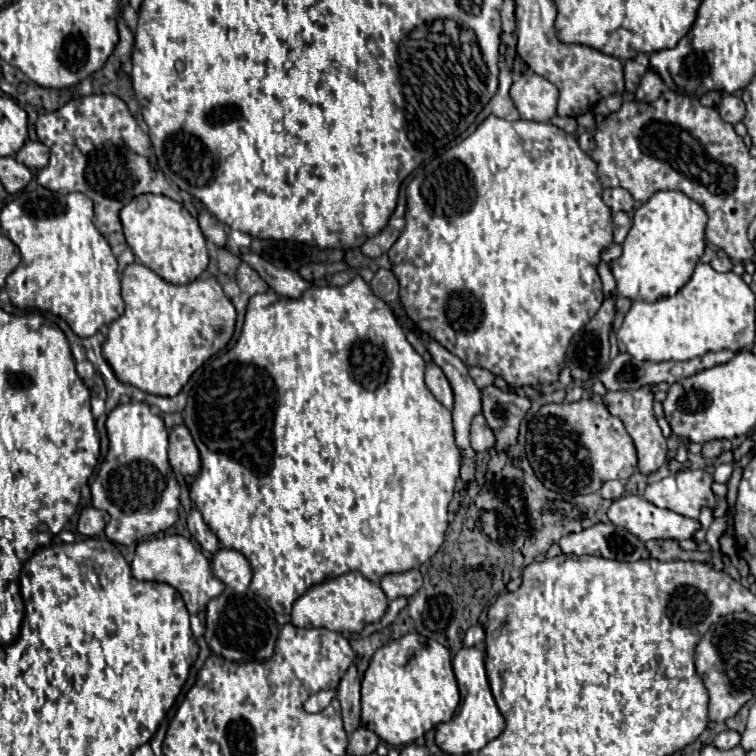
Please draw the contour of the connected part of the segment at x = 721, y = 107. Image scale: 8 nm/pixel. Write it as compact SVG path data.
M724 94L724 96L722 96L722 102L718 104L718 112L720 112L720 116L722 116L724 122L728 122L728 124L738 124L738 122L744 118L746 108L744 108L744 102L742 102L738 96L734 96L734 94Z

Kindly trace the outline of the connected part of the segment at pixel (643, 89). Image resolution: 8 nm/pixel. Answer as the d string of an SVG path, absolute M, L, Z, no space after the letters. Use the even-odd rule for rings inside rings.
M648 70L636 90L636 100L642 100L642 102L652 102L656 100L656 96L660 96L662 92L666 90L666 84L664 80L660 78L658 72L654 70Z

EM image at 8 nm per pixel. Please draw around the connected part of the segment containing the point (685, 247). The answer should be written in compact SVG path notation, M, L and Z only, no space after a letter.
M660 190L656 192L648 202L644 202L636 212L632 220L632 228L622 244L622 256L614 260L612 274L616 278L616 290L620 296L626 296L630 300L658 300L662 296L674 296L692 276L694 266L698 264L700 256L704 254L704 240L706 240L706 224L708 214L706 210L688 198L680 190Z

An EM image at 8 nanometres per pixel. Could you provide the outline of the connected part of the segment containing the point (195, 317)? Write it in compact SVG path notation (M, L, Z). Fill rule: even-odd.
M134 262L126 266L120 280L126 310L118 320L110 324L110 332L106 336L106 342L102 344L102 354L120 382L132 384L148 394L176 396L188 382L188 378L230 342L236 324L234 304L230 302L230 298L226 298L222 286L214 276L204 276L190 284L176 286L162 280L144 264Z

